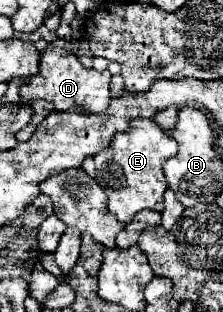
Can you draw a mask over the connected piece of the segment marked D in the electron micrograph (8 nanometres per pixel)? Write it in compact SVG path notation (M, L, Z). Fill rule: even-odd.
M45 49L41 53L41 65L39 73L29 77L25 85L21 85L19 91L19 105L31 105L37 99L45 99L53 103L53 111L79 111L79 113L103 113L109 107L109 71L97 71L97 69L85 69L75 55L71 55L67 49Z

